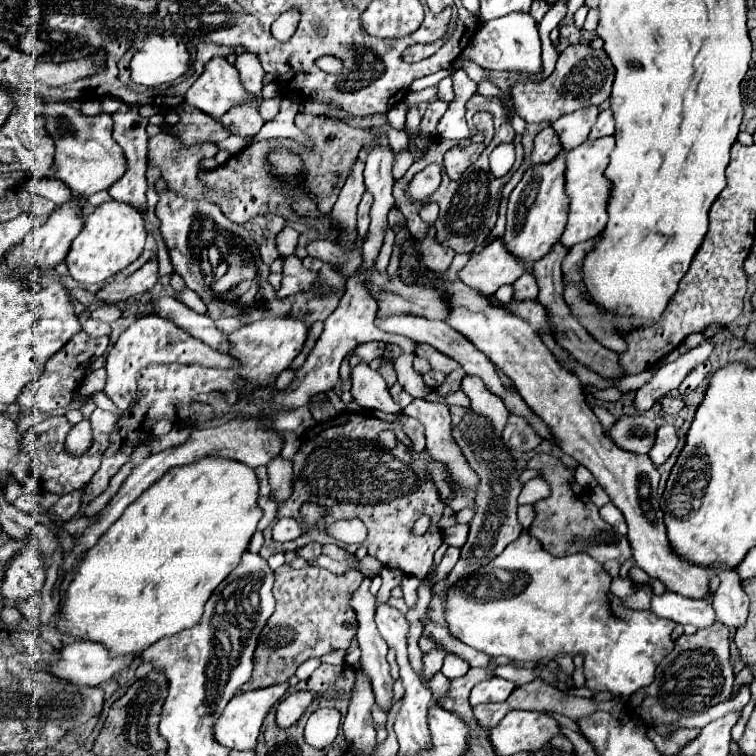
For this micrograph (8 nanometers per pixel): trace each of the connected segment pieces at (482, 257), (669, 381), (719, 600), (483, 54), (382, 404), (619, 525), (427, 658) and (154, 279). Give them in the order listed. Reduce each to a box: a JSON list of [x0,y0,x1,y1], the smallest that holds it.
[[458,239,526,295],[632,341,712,413],[712,567,748,629],[462,13,542,77],[352,363,400,413],[600,503,626,535],[422,651,444,685],[98,259,158,301]]

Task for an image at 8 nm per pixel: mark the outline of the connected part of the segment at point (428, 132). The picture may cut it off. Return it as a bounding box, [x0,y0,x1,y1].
[420,99,448,137]

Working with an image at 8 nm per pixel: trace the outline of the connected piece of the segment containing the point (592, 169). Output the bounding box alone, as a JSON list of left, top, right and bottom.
[560,137,614,249]

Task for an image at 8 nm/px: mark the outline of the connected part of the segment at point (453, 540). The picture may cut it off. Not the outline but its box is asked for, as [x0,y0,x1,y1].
[442,525,468,547]

